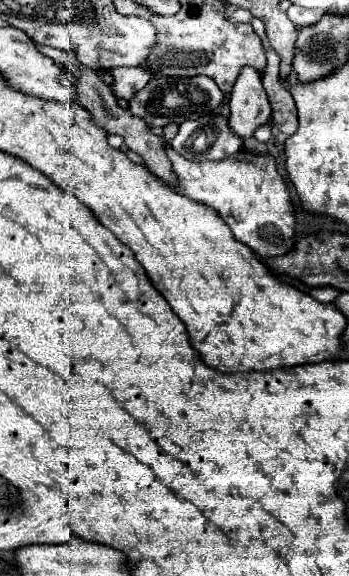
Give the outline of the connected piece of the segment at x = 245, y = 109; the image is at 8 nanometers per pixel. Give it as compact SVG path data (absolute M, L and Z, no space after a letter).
M242 68L230 94L228 126L242 140L252 138L254 130L268 122L272 106L262 88L260 74L254 68Z

